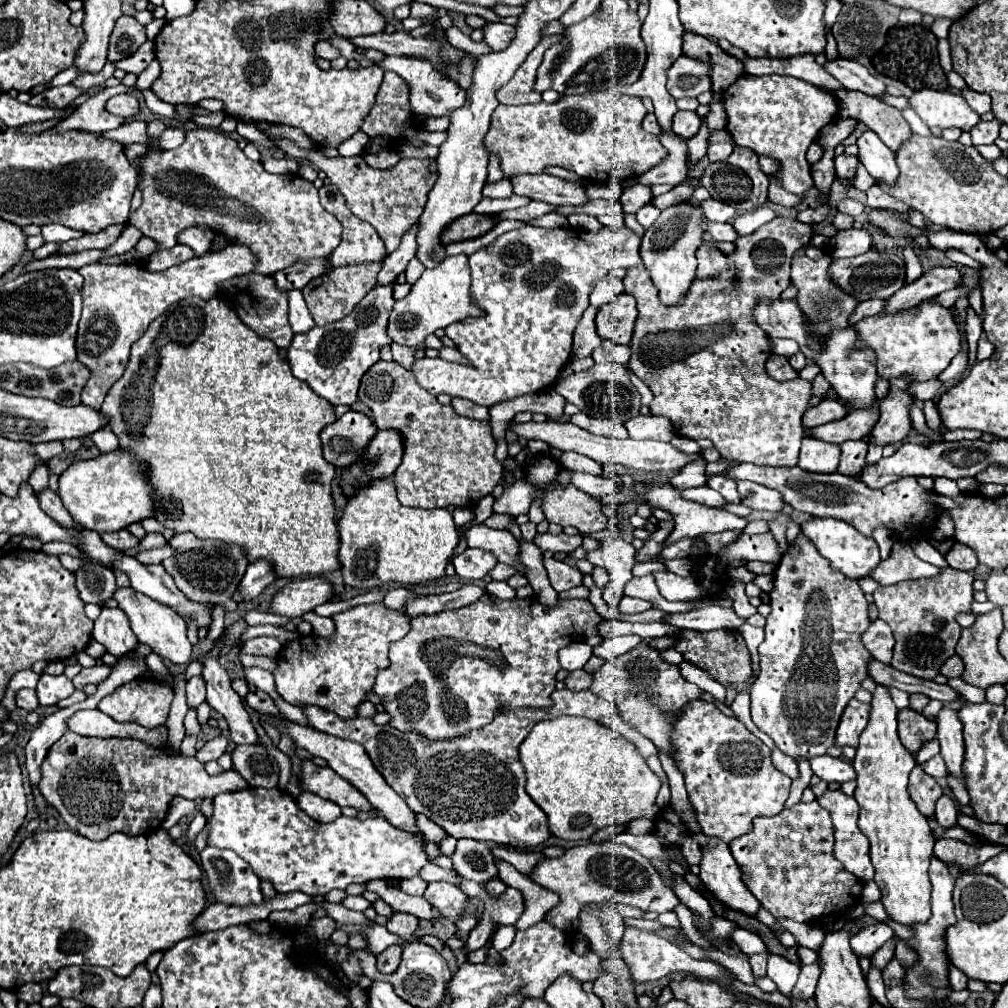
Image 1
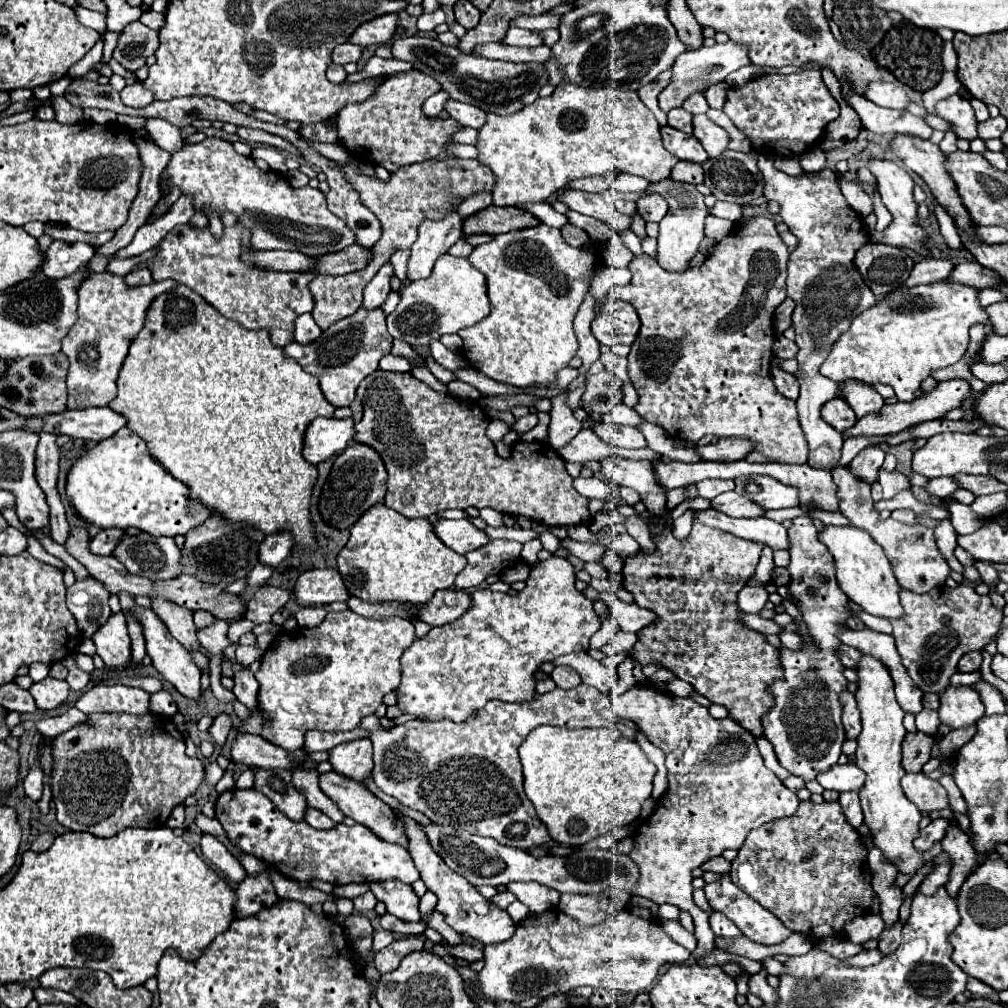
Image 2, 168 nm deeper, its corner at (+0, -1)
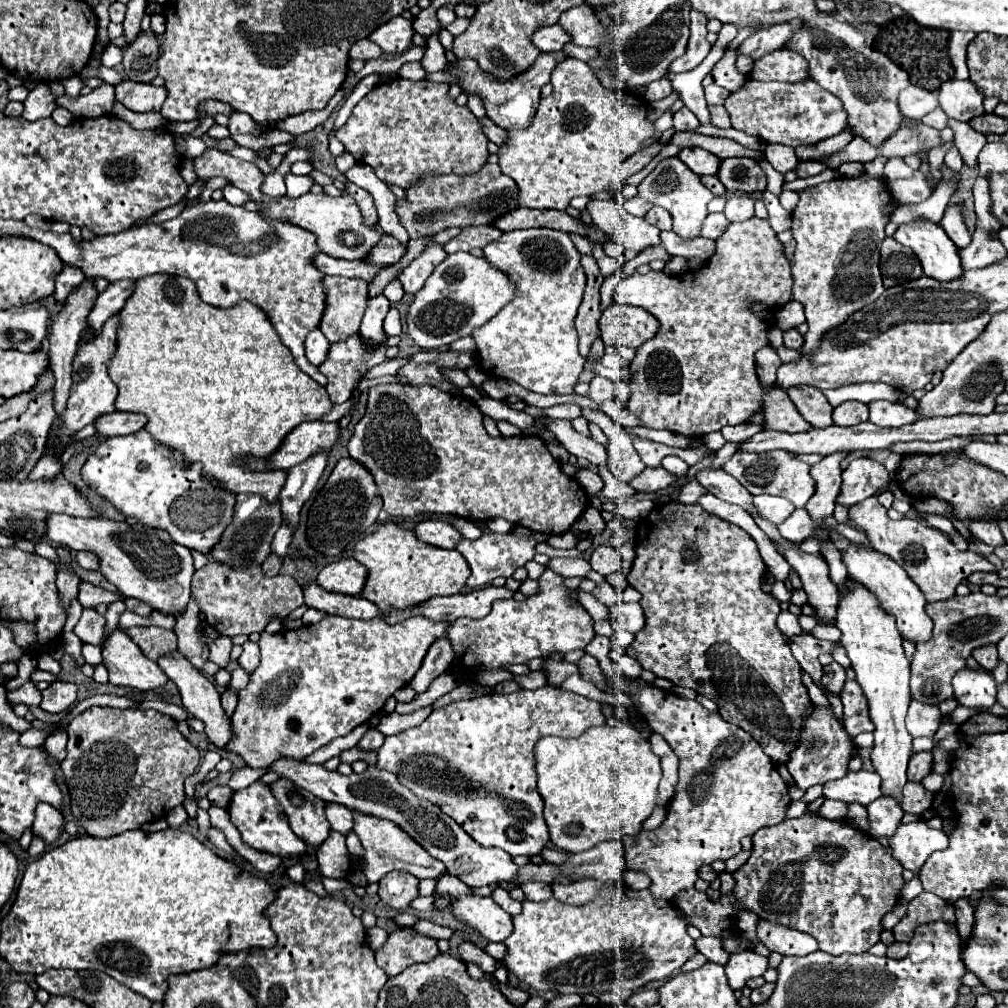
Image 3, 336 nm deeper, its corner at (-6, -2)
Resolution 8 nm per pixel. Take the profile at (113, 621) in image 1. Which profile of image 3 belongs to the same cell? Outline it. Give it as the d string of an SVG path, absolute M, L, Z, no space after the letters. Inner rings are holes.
M115 629L111 639L107 639L107 647L103 647L103 665L107 667L109 683L113 685L149 691L163 687L167 681L167 675L159 669L159 665L149 661L121 629Z

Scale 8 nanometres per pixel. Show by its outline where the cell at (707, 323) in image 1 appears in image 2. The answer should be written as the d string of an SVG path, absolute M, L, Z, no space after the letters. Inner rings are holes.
M767 216L747 218L729 236L717 242L715 250L705 258L703 266L685 272L667 272L647 254L633 258L629 268L633 278L627 286L613 286L609 298L625 300L635 306L641 318L641 330L629 352L629 378L639 394L635 412L653 424L659 424L677 440L699 442L705 434L749 436L757 442L757 452L787 462L807 462L807 442L799 426L793 400L781 396L769 376L771 346L775 340L773 312L787 298L787 260L789 250L783 244L775 222Z

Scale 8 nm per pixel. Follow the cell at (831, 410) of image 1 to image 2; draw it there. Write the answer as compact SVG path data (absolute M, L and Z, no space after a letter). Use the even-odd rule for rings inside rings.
M833 398L833 400L829 400L829 402L821 408L821 416L825 418L825 422L829 422L829 424L831 424L835 430L839 430L839 432L849 430L849 428L857 422L855 412L851 410L851 406L847 404L847 400L843 400L843 398Z

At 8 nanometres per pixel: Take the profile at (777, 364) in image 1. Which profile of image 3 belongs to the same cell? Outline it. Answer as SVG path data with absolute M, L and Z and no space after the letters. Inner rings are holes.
M793 387L787 391L789 399L795 403L799 413L813 425L813 427L829 427L833 423L831 411L833 407L825 399L825 395L815 387Z

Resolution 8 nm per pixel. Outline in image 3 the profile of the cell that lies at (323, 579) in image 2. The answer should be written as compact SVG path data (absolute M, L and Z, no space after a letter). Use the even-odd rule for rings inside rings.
M341 559L325 565L317 575L317 583L325 591L359 595L365 585L365 577L367 577L367 569L363 565L359 565L355 559Z

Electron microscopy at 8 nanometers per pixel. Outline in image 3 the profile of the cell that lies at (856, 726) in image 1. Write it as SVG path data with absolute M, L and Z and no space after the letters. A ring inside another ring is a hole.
M845 681L845 687L839 697L843 701L843 725L849 731L849 735L855 737L859 733L871 731L873 723L867 715L867 701L857 681Z

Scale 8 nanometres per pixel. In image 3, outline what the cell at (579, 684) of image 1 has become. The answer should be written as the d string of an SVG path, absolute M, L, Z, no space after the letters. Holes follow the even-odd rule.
M551 655L551 657L547 657L543 669L547 671L547 681L549 681L549 685L553 685L553 687L559 687L569 675L579 673L577 665L563 663L563 659L561 659L559 655Z

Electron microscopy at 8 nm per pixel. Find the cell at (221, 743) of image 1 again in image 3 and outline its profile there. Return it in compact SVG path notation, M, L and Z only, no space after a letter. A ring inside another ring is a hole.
M227 689L227 691L221 695L221 703L223 703L225 715L231 717L233 711L235 711L235 707L237 707L237 695L235 695L231 689Z

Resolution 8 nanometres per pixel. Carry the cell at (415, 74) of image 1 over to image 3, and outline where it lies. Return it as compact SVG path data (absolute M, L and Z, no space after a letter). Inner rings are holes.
M487 117L479 119L479 123L481 123L481 127L483 127L483 133L487 135L487 139L489 139L489 141L493 141L493 143L497 143L497 145L505 143L505 139L507 139L507 133L505 133L505 129L501 129L501 127L495 127L495 123L491 123L491 119L487 119Z

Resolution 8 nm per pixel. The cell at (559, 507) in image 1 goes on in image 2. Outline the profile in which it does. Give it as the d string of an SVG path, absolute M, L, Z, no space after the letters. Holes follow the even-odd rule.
M375 372L361 382L357 398L363 402L363 418L355 424L355 442L371 446L387 468L387 494L385 506L397 510L405 518L429 518L447 508L493 508L511 516L527 516L533 522L545 526L575 526L589 524L591 514L587 510L587 498L573 488L573 478L565 470L565 462L559 452L547 442L519 440L511 448L509 458L501 458L495 452L493 442L485 436L487 412L479 402L457 400L451 394L439 394L425 382L411 374Z

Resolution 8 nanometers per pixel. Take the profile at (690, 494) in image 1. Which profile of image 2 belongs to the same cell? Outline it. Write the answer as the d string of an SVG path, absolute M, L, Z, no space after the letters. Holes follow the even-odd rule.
M725 492L725 494L719 494L715 500L711 500L713 508L727 514L727 516L733 516L733 518L759 518L759 516L765 516L765 508L757 502L753 502L751 498L747 496L741 496L737 492Z

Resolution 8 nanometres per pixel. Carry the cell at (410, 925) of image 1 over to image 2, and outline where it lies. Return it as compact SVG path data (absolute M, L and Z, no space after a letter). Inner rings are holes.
M385 880L385 882L371 882L371 892L377 896L379 902L387 906L387 912L405 920L405 922L419 922L419 898L413 888L401 880Z

